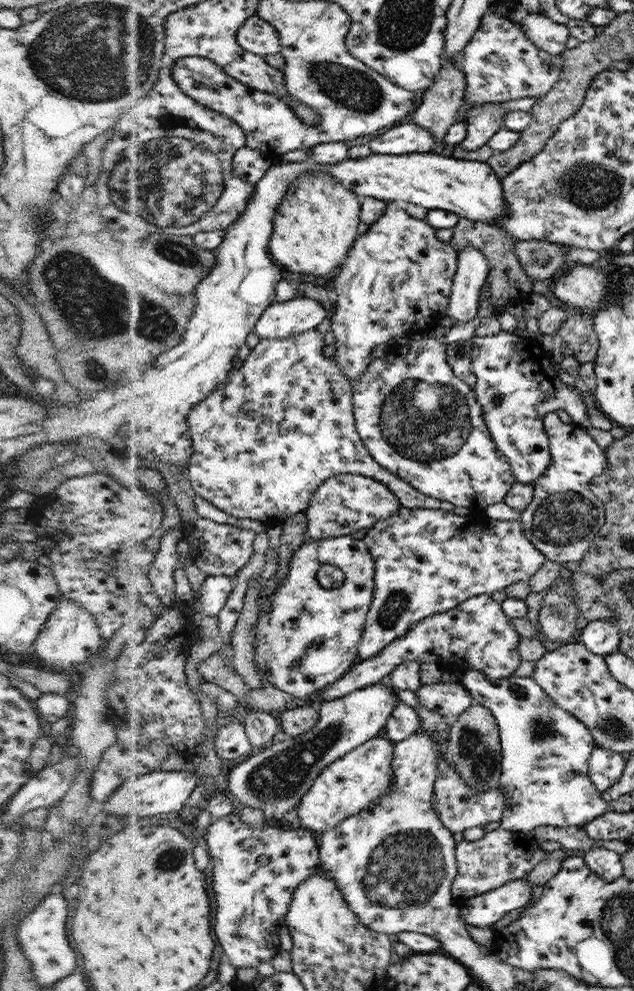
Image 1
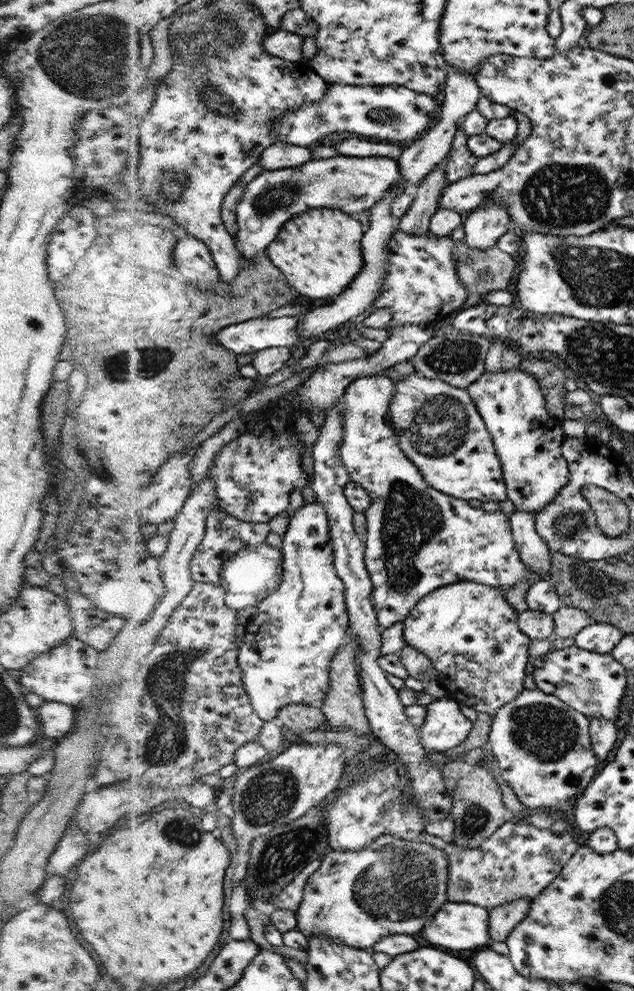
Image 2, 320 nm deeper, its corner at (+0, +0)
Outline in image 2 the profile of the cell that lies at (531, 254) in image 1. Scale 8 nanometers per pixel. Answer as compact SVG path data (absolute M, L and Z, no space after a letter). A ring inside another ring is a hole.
M458 241L454 259L459 279L472 294L484 296L495 290L507 290L512 278L517 278L514 271L517 258L497 246L479 251Z

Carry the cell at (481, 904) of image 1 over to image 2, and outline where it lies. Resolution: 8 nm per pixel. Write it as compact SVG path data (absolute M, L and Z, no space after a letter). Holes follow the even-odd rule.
M447 903L440 908L435 919L423 927L421 941L431 947L444 947L456 951L476 950L487 946L490 936L491 914L486 908L467 903Z

